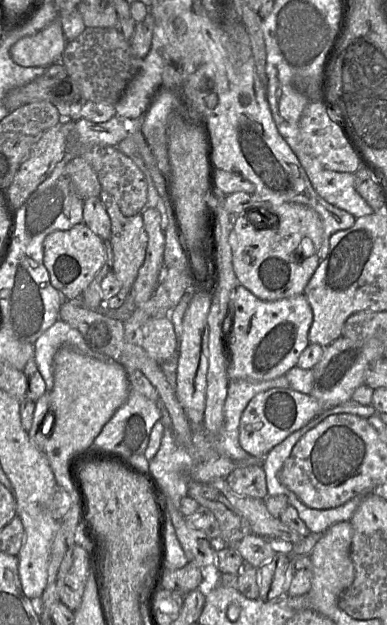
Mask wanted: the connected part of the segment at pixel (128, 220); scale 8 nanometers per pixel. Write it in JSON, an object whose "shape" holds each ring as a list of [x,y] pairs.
{"shape":[[[104,190],[99,197],[111,219],[113,272],[123,290],[131,290],[144,262],[148,244],[143,216],[141,213],[123,215],[114,197]]]}

